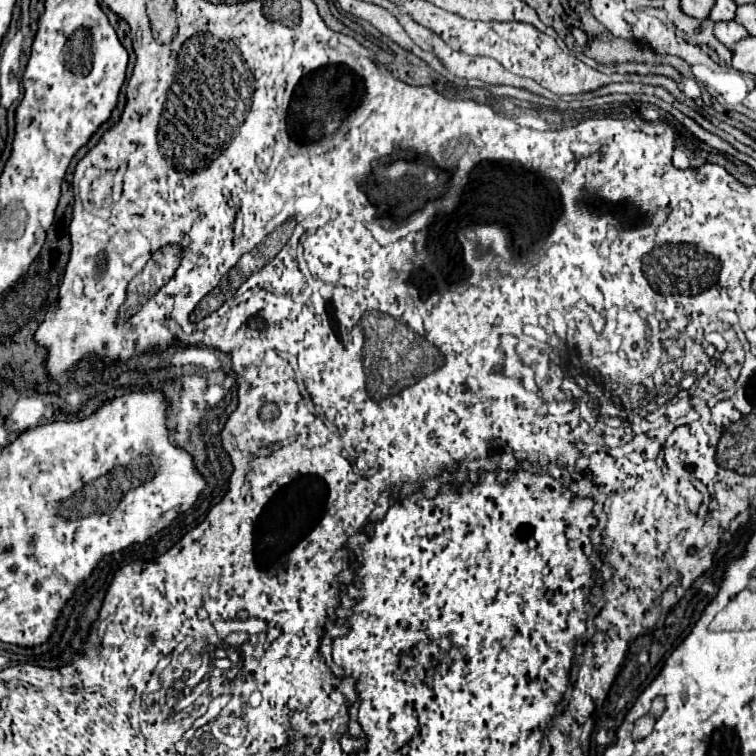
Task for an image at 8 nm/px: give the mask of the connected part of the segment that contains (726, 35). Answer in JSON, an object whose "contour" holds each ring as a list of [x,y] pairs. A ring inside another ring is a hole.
{"contour":[[[731,20],[731,22],[717,22],[715,24],[715,36],[727,48],[733,48],[735,42],[739,42],[741,38],[747,36],[747,30],[741,24],[737,24],[735,20]]]}

